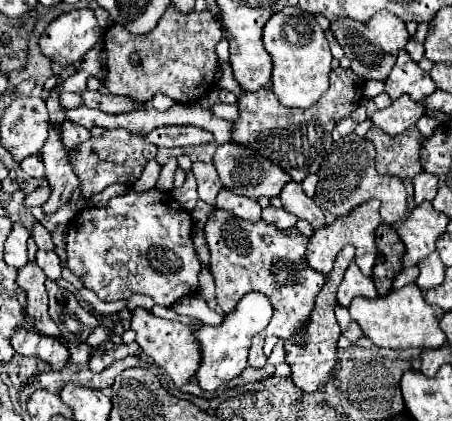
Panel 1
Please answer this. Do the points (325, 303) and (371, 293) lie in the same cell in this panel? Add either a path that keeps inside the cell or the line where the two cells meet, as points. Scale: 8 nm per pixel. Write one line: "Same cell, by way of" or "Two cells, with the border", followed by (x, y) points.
Two cells, with the border (337, 304), (338, 287), (341, 285), (342, 279), (344, 278), (345, 272), (348, 270), (348, 267), (353, 262), (355, 262)

